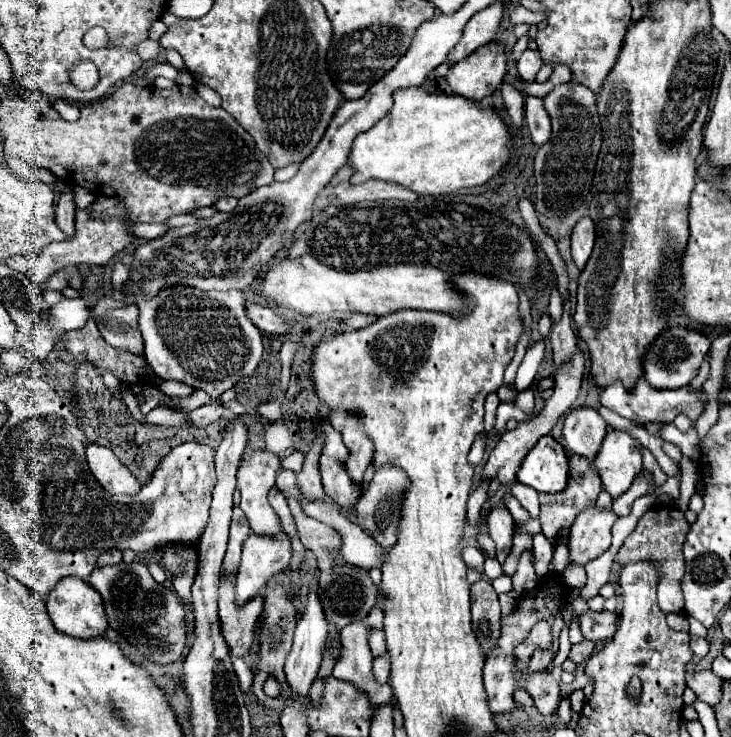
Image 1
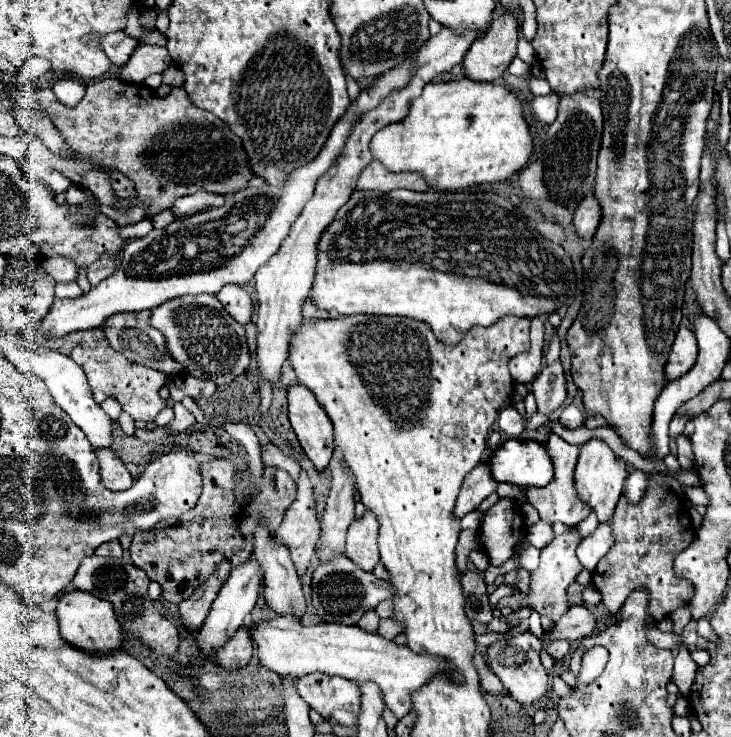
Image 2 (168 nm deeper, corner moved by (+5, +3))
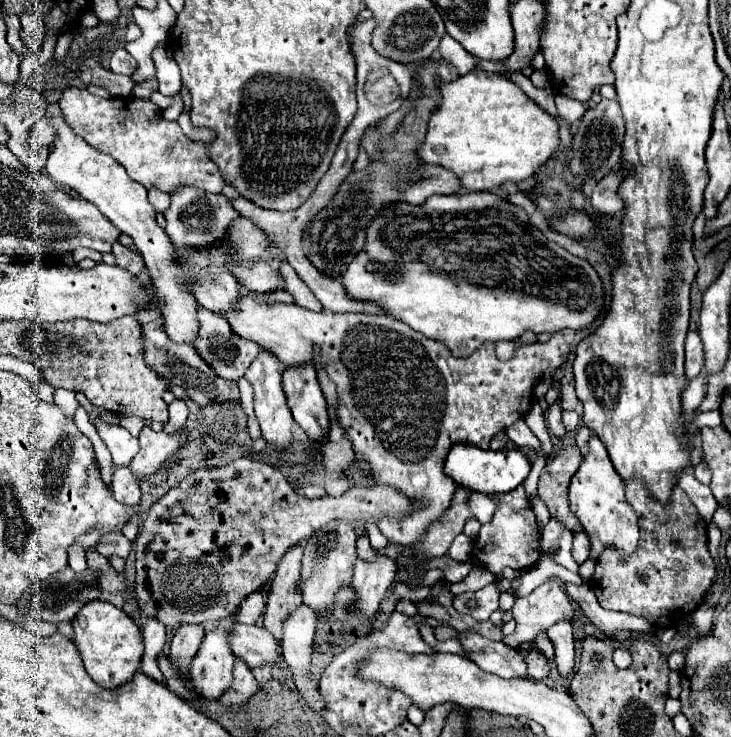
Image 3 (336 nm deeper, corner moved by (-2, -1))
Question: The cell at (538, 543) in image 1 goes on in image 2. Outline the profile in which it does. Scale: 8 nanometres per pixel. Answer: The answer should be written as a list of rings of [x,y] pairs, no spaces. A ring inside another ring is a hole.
[[[539,520],[537,524],[527,528],[527,540],[529,544],[533,544],[535,548],[545,548],[551,540],[553,540],[553,532],[551,532],[551,524]]]

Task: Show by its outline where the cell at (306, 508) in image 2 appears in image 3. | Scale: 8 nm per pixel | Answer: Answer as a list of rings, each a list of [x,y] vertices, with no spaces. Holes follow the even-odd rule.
[[[290,548],[272,578],[270,592],[268,592],[268,604],[264,614],[264,628],[276,636],[276,642],[282,642],[282,624],[288,618],[288,612],[292,608],[298,608],[302,604],[302,596],[296,590],[296,582],[300,580],[300,562],[302,560],[302,548]]]

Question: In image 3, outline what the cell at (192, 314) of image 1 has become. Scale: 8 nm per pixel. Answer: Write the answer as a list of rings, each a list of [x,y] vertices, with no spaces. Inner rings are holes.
[[[198,308],[198,320],[200,320],[200,334],[194,342],[198,354],[208,360],[208,364],[216,370],[218,376],[228,378],[228,380],[238,380],[244,376],[246,368],[252,364],[252,360],[258,356],[260,348],[254,342],[242,340],[236,334],[232,334],[230,326],[226,324],[224,318],[220,318],[218,314],[206,310],[206,308]]]

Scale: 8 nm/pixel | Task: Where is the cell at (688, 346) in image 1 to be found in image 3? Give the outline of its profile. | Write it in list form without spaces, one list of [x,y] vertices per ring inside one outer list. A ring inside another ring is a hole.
[[[688,332],[686,336],[686,378],[692,380],[700,374],[704,366],[704,352],[702,352],[702,340],[696,332]]]

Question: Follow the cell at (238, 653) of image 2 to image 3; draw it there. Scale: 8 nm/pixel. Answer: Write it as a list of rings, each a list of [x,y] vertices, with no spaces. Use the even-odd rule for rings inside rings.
[[[236,660],[232,688],[220,698],[220,702],[224,706],[242,706],[254,696],[256,690],[258,690],[258,684],[252,676],[252,670],[242,660]]]

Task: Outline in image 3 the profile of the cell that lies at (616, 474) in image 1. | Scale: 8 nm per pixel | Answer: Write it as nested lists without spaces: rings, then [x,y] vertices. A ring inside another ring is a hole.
[[[592,434],[588,442],[588,454],[580,468],[572,476],[568,488],[570,508],[580,520],[584,532],[590,538],[590,556],[598,558],[604,548],[616,548],[616,552],[634,552],[638,548],[638,518],[624,496],[624,482],[614,470],[610,456],[598,436]]]

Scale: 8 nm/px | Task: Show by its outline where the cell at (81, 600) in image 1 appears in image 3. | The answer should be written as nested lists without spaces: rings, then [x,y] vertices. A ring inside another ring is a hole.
[[[94,600],[78,612],[72,626],[76,632],[74,644],[82,656],[86,672],[104,690],[114,690],[114,688],[130,682],[134,678],[134,674],[140,670],[140,662],[142,662],[142,654],[144,654],[142,634],[140,634],[138,626],[134,624],[134,620],[124,610],[112,606],[110,602]]]

